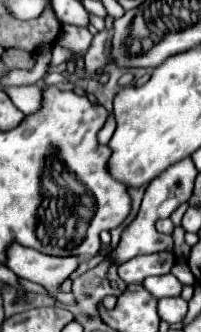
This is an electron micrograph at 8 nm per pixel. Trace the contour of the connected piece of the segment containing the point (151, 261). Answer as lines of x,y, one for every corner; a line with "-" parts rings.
158,252
158,254
150,254
150,256
136,256
136,258
124,262
118,268
118,276
128,286
130,284
140,284
148,276
170,274
174,264
176,264
176,256
172,252

